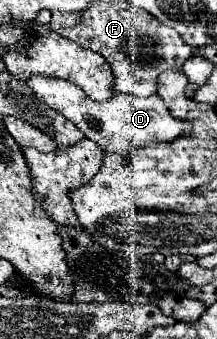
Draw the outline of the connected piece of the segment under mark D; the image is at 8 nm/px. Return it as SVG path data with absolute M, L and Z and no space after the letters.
M31 75L27 79L27 85L33 89L33 93L51 109L73 121L87 139L95 141L103 151L115 151L123 155L123 167L129 167L129 155L133 149L143 147L147 141L173 141L181 135L187 135L191 127L187 123L181 123L171 117L169 109L165 107L163 99L159 95L151 95L145 99L139 99L135 95L127 93L113 93L109 101L97 103L89 99L77 85L57 79L57 77L45 77L45 75Z

